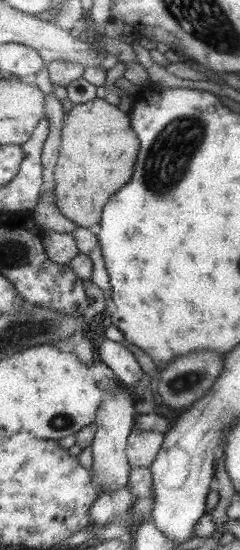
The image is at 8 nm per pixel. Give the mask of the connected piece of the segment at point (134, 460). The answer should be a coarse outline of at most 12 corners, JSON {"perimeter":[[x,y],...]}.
{"perimeter":[[133,428],[126,440],[131,467],[148,467],[161,447],[160,432]]}

